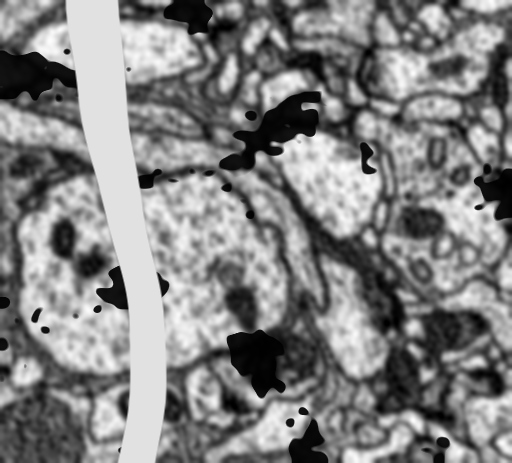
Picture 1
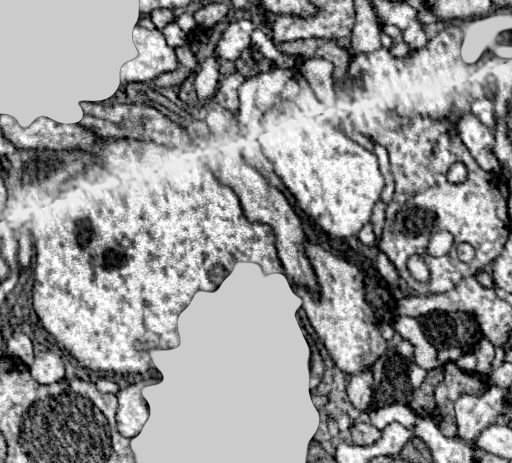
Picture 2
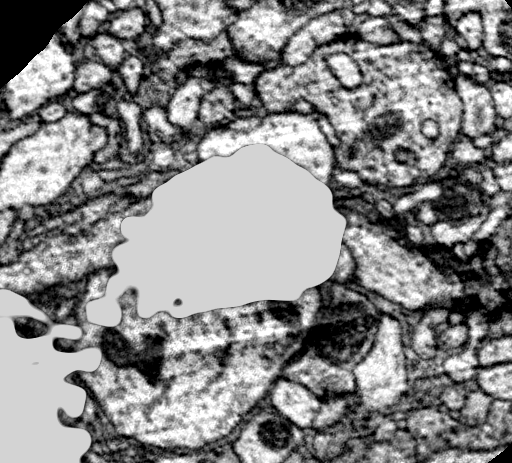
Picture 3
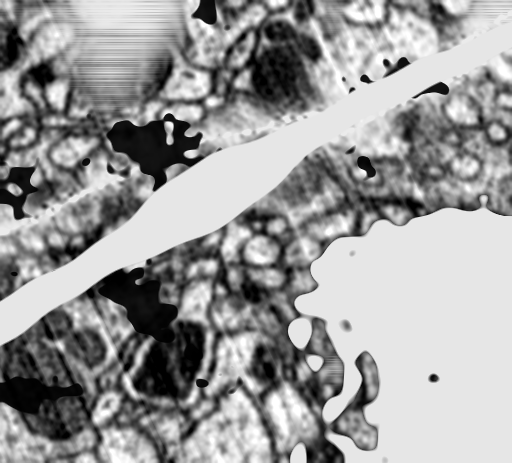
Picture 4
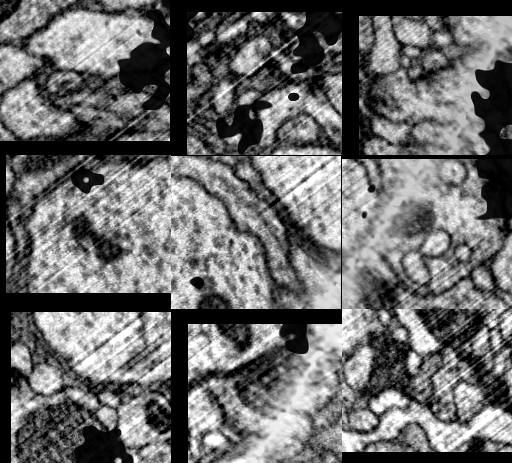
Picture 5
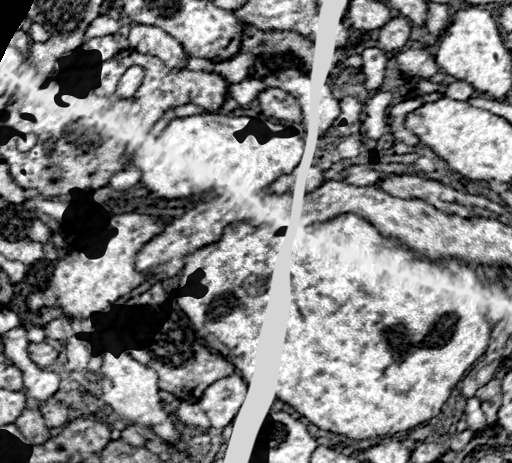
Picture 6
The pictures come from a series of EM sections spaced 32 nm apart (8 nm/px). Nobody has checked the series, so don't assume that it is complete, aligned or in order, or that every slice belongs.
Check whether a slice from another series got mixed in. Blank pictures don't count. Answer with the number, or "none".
4

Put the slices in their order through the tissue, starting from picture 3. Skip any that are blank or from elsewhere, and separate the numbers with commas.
3, 6, 1, 2, 5

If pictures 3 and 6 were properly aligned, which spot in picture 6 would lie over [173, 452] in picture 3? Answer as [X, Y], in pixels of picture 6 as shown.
[382, 440]

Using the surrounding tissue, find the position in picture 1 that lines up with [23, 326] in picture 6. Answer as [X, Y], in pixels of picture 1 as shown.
[398, 418]

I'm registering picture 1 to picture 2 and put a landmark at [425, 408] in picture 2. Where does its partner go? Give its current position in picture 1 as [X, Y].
[434, 411]

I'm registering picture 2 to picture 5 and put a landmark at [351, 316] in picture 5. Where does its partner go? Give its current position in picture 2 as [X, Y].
[355, 332]

